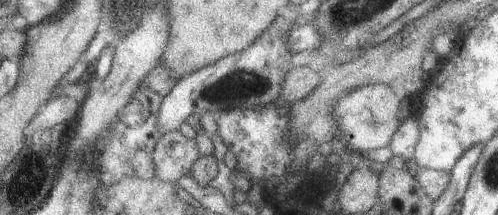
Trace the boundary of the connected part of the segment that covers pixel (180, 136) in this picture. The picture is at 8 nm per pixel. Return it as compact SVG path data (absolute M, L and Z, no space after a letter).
M180 130L172 131L157 146L157 178L172 184L179 183L182 177L192 173L201 157L200 145L196 139L188 139Z

